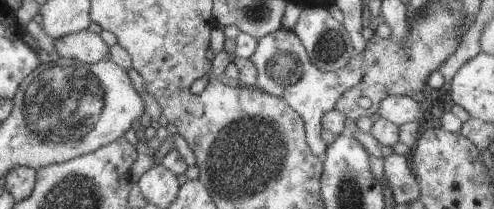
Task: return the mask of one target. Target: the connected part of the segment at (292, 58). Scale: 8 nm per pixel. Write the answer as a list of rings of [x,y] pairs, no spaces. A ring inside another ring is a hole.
[[[282,27],[257,39],[254,53],[250,61],[257,71],[255,87],[266,93],[284,99],[286,103],[303,119],[305,139],[310,151],[321,162],[324,161],[326,143],[320,137],[321,117],[335,108],[335,101],[346,89],[350,89],[360,81],[363,57],[354,55],[342,69],[334,72],[320,71],[310,63],[307,53],[293,31]]]

